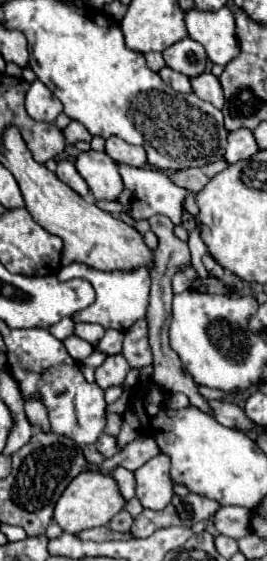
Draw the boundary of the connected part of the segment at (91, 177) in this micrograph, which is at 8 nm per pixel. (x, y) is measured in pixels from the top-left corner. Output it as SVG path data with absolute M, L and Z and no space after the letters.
M79 153L75 159L75 167L89 185L95 199L115 201L123 191L123 181L117 171L117 163L107 153Z

